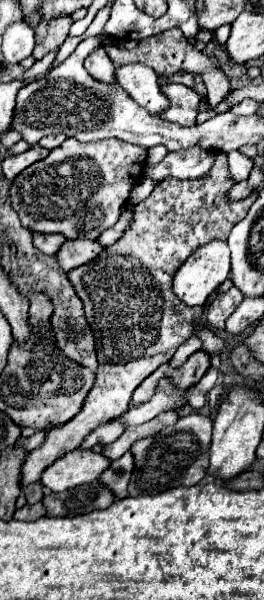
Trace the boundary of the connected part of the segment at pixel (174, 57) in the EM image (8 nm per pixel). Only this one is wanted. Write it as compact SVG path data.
M170 28L168 32L162 32L160 36L150 36L148 40L142 40L132 50L126 50L126 48L120 48L120 46L106 46L106 54L110 56L110 60L114 62L116 68L124 66L124 64L134 64L134 62L146 64L160 76L160 80L168 78L170 74L174 74L178 70L192 72L192 74L202 74L204 84L208 88L206 98L208 98L208 102L214 102L214 106L218 102L222 102L228 96L228 92L230 92L230 80L226 78L226 74L220 68L216 68L216 60L206 56L206 54L202 54L202 52L198 52L192 44L188 44L180 28Z

